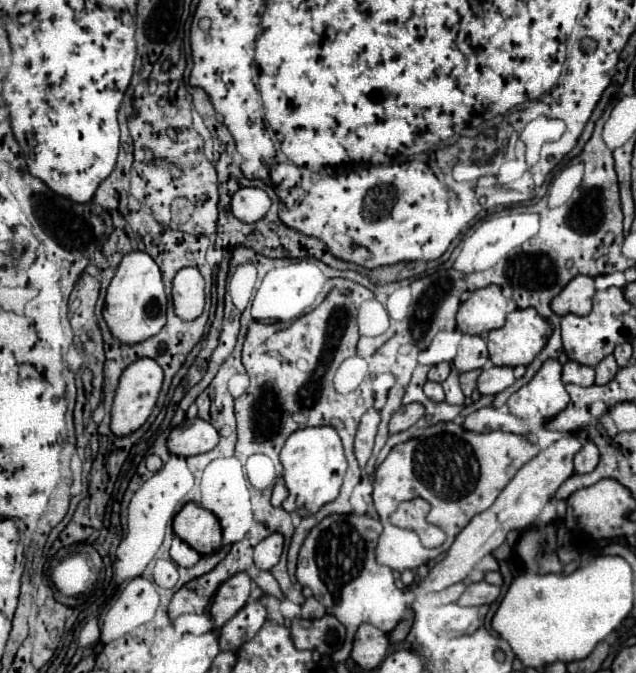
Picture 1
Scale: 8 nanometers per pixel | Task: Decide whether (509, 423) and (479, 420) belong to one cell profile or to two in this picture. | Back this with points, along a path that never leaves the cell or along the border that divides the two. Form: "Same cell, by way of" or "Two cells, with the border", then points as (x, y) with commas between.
Same cell, by way of (486, 416)

